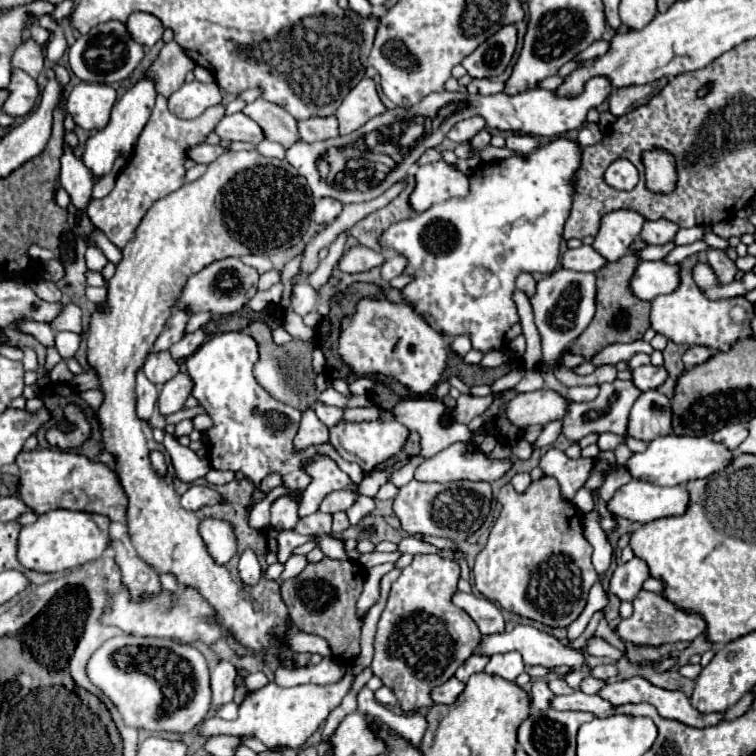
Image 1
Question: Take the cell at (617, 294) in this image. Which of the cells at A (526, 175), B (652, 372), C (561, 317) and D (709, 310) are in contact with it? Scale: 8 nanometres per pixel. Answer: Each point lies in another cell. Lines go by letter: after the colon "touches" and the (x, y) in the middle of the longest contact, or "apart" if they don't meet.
A: apart
B: apart
C: touches (593, 315)
D: touches (648, 315)

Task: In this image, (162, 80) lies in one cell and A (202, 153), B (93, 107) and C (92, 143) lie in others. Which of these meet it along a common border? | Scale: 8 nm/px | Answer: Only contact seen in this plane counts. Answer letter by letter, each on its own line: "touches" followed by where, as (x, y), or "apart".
A: apart
B: apart
C: touches (153, 85)

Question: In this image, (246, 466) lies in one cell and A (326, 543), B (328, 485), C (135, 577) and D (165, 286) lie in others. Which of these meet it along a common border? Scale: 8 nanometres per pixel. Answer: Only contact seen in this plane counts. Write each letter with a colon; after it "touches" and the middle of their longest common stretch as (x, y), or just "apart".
A: apart
B: touches (307, 474)
C: apart
D: touches (252, 489)

